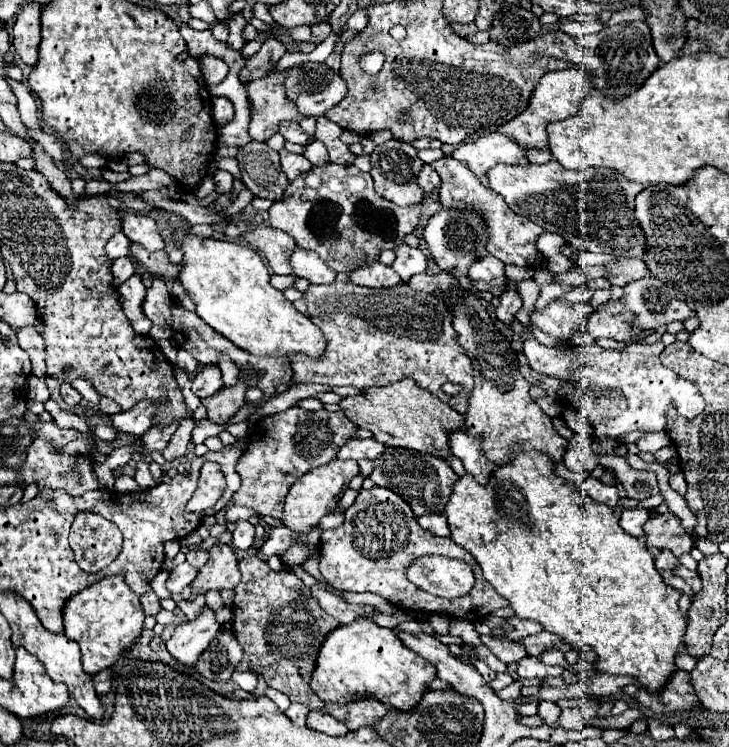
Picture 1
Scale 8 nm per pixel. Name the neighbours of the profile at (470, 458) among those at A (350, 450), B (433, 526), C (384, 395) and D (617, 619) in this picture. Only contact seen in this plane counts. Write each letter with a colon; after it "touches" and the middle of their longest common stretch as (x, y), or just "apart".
A: apart
B: apart
C: touches (448, 436)
D: touches (479, 482)

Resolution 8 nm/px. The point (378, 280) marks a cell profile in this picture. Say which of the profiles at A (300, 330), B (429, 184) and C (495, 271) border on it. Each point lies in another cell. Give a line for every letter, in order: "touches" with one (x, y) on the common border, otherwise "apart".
A: apart
B: apart
C: apart

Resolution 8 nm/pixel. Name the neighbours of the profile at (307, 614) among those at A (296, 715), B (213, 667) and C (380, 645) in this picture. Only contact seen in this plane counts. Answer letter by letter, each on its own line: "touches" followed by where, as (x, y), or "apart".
A: touches (302, 704)
B: touches (240, 644)
C: touches (316, 665)

